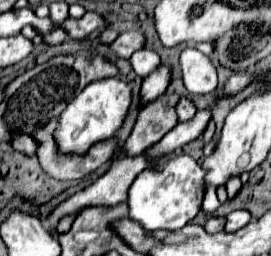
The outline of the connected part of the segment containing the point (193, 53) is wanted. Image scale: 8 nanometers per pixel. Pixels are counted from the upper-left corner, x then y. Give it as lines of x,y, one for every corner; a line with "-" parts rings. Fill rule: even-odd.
188,46
180,54
180,68
184,86
192,94
208,94
216,88
216,66
194,46

